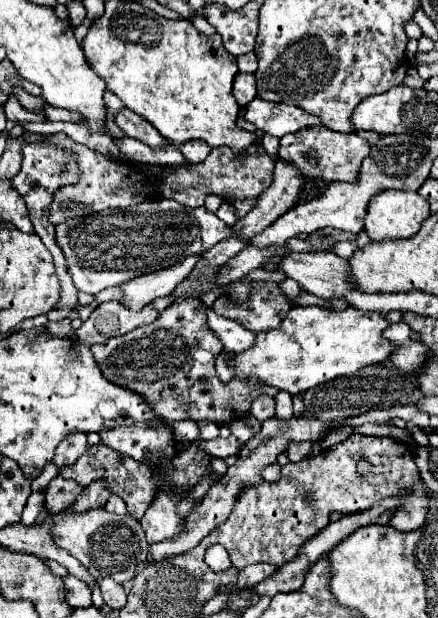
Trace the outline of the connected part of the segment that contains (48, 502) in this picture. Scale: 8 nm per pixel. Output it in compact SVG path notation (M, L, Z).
M61 474L57 478L51 480L51 484L47 486L47 494L45 494L45 506L49 512L59 514L61 510L69 508L77 496L85 490L85 486L81 486L75 480L67 480Z

